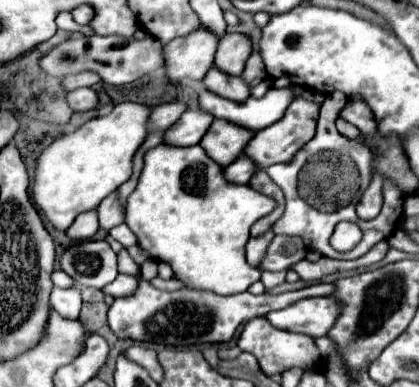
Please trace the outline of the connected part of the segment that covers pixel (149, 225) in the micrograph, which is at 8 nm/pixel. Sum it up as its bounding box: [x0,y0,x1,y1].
[126,144,276,296]

